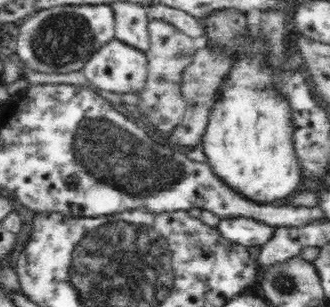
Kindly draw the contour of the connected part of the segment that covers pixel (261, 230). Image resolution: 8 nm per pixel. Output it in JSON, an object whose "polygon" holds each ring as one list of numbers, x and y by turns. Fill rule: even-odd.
{"polygon":[[252,218,222,219,217,227,226,239,249,249,268,245,276,235,274,226]]}

